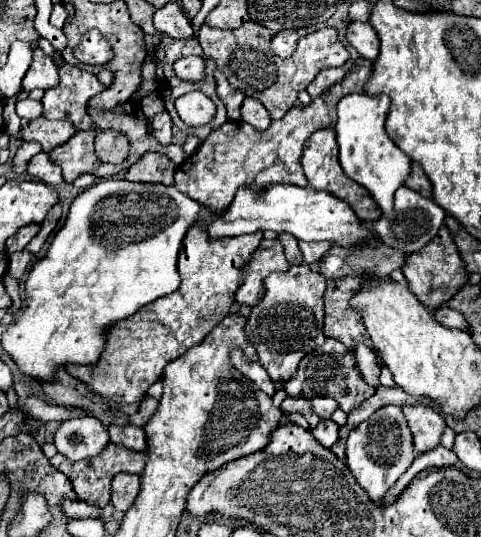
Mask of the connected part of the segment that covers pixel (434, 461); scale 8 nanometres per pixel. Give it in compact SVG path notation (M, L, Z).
M437 446L431 452L421 454L409 469L398 479L395 485L387 492L382 500L382 504L389 505L396 500L396 496L411 482L411 480L421 471L429 470L429 468L447 468L453 466L457 462L455 452L447 450L443 446Z

